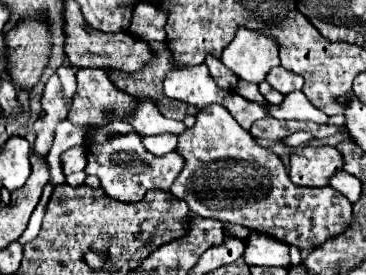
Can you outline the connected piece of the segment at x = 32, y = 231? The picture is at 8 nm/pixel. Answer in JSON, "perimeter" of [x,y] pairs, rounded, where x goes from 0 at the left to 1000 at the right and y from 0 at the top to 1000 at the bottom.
{"perimeter":[[[128,669],[117,687],[101,756],[96,756],[96,764],[90,764],[90,778],[85,778],[79,815],[74,815],[68,844],[63,844],[63,851],[57,851],[57,865],[52,865],[52,880],[57,880],[57,887],[74,887],[79,873],[90,873],[90,865],[107,851],[117,804],[117,778],[123,778],[126,749],[142,702],[145,676],[139,676],[139,669]]]}

